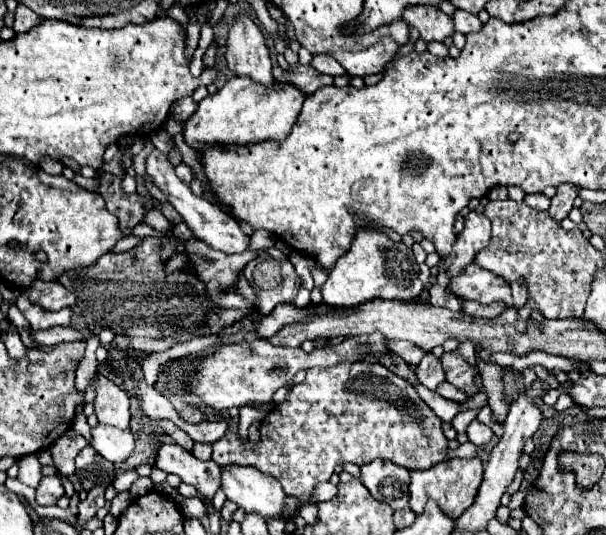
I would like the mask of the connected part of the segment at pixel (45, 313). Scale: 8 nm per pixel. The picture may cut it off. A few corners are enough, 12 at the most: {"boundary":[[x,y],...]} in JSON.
{"boundary":[[23,294],[17,308],[33,330],[67,326],[71,310],[49,312],[31,304]]}

